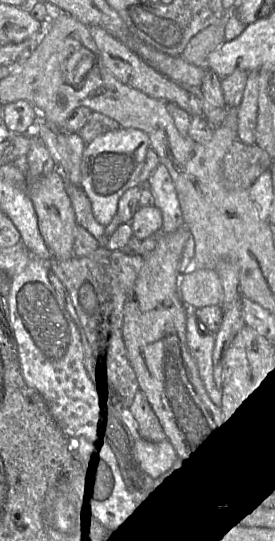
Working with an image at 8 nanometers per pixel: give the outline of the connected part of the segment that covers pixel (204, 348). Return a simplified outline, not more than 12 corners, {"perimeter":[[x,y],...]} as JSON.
{"perimeter":[[185,302],[187,341],[200,376],[217,405],[221,383],[213,375],[215,334]]}

